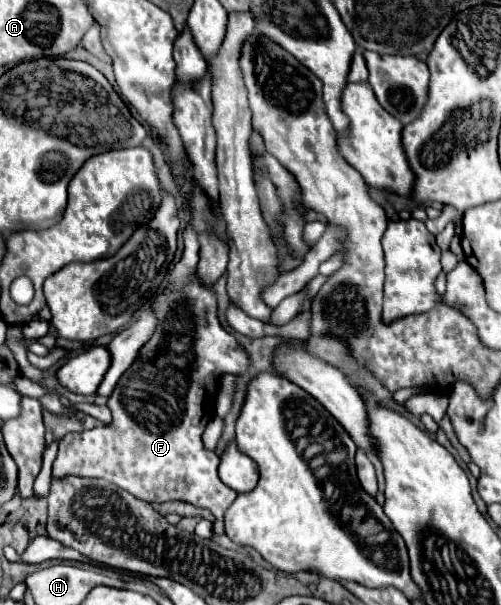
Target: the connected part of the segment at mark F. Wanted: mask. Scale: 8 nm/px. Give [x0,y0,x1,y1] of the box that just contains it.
[53,273,251,535]

